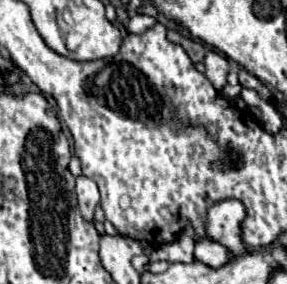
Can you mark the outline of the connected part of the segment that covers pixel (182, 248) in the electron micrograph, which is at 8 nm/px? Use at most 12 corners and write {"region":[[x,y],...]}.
{"region":[[193,229],[151,252],[151,262],[193,262]]}

